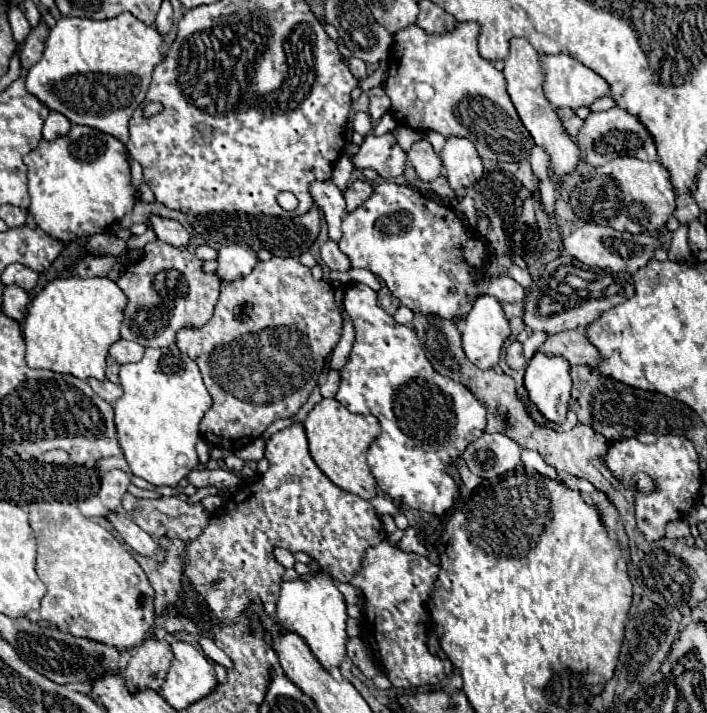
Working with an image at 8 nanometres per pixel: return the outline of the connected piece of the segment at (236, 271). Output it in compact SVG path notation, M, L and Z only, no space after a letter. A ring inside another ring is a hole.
M229 245L217 251L217 269L213 271L221 283L247 277L257 263L257 255L249 247Z

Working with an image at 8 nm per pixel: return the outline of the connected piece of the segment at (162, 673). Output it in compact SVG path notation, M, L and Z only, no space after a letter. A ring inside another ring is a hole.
M149 637L133 653L127 669L121 673L131 691L139 687L151 687L161 691L167 671L173 661L173 651L167 639Z

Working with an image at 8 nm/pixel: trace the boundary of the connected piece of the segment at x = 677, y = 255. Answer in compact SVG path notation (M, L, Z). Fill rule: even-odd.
M683 225L673 233L671 247L669 247L669 259L671 261L689 261L691 259L691 249L687 245L687 231L689 231L689 227Z

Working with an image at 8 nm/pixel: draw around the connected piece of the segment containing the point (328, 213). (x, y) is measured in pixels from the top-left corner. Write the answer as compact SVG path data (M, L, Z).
M315 181L311 185L311 195L319 209L325 213L325 221L329 225L329 239L341 239L341 221L347 215L347 205L343 193L337 189L333 181Z

